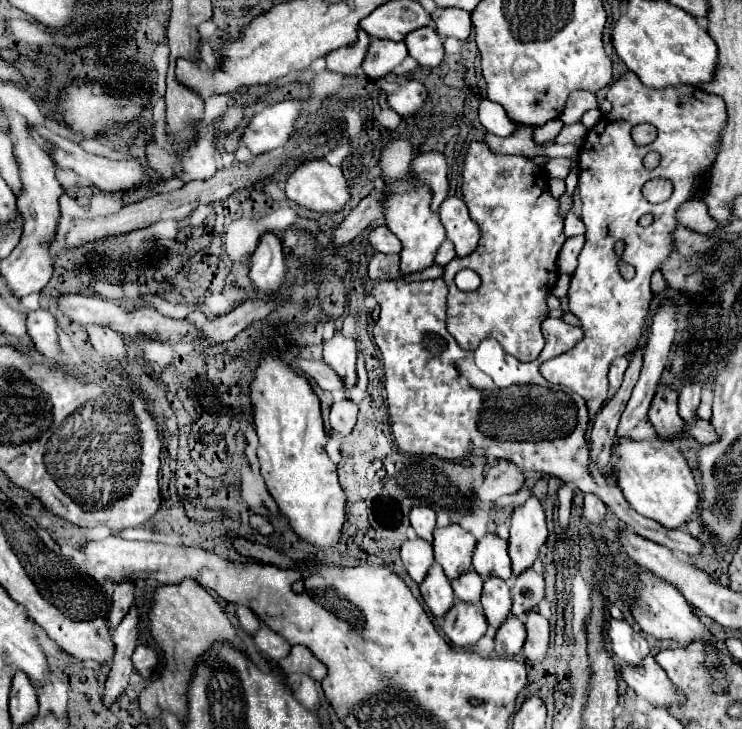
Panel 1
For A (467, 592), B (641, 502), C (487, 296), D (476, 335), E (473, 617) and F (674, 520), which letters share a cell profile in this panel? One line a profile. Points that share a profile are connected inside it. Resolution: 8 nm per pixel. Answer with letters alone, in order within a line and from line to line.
A
B F
C D
E

